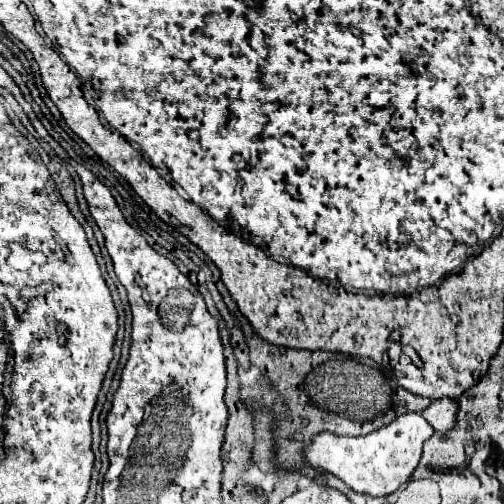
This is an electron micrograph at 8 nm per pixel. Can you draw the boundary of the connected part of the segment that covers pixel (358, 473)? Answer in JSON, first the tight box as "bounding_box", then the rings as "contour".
{"bounding_box":[303,399,457,497],"contour":[[[437,399],[423,411],[423,415],[409,411],[397,417],[395,421],[391,421],[389,425],[381,427],[379,431],[373,431],[365,437],[347,437],[347,435],[321,431],[303,449],[303,459],[309,467],[335,475],[349,489],[357,493],[365,493],[371,497],[385,497],[411,479],[411,473],[415,471],[421,459],[423,443],[435,431],[439,433],[449,431],[455,425],[455,413],[457,413],[457,403],[453,399]]]}

